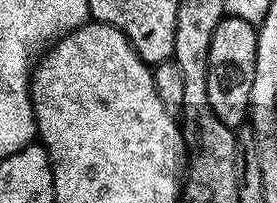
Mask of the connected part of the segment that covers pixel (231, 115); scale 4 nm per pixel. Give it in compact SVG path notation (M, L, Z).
M223 17L220 25L216 25L216 33L212 33L212 45L208 45L208 105L212 105L212 113L224 125L237 129L247 122L257 56L258 27L240 17Z

